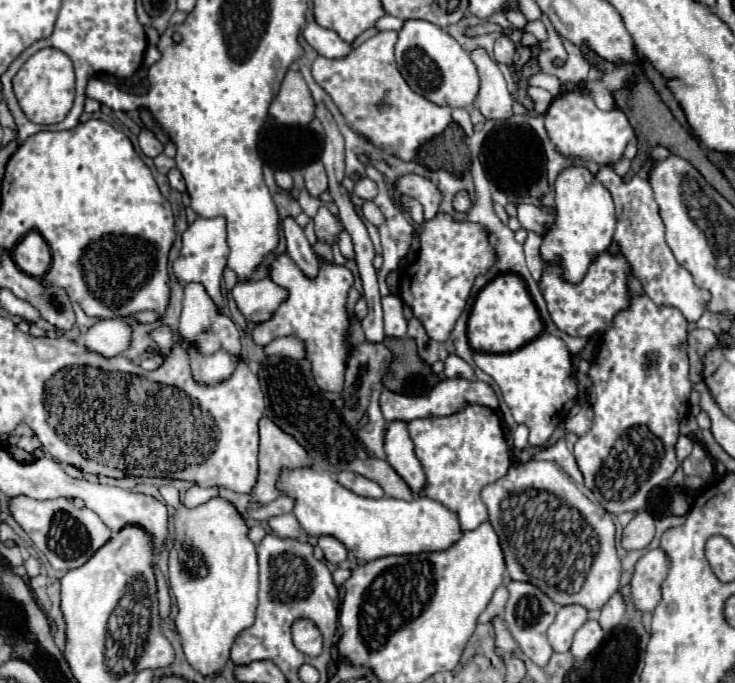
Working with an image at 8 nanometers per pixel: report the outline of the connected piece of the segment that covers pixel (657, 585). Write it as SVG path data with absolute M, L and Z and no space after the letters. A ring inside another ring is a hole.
M651 549L635 565L631 591L633 603L641 611L653 611L661 601L661 583L669 571L669 557L663 549Z

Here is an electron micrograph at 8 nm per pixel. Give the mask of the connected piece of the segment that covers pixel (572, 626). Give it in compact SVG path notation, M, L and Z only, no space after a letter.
M565 605L557 611L553 625L549 627L549 643L557 653L565 653L571 647L575 631L587 621L587 609L581 605Z

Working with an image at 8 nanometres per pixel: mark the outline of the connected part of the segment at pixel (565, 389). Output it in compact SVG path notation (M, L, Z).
M549 335L545 343L539 343L539 339L529 341L525 347L513 353L475 353L475 363L495 379L515 421L529 427L529 443L535 447L547 443L557 423L575 405L577 383L573 377L571 355L559 337Z

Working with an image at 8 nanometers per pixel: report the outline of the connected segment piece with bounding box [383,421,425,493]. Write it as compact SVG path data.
M389 421L383 441L385 441L387 461L393 465L393 469L407 481L413 493L421 491L425 483L425 475L415 455L415 447L413 447L411 435L407 429L407 421Z

